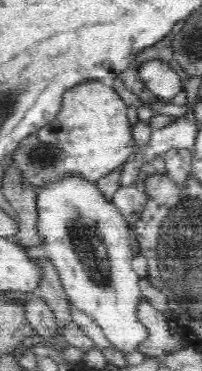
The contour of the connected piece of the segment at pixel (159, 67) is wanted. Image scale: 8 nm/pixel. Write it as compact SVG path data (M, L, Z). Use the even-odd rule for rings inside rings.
M159 59L148 60L140 64L138 79L144 82L153 94L163 98L163 102L170 102L180 90L183 90L183 83L169 63Z

